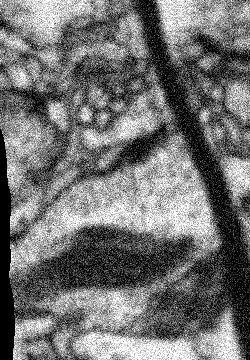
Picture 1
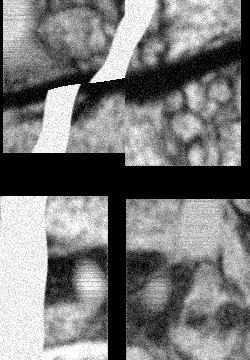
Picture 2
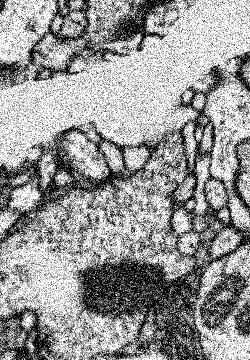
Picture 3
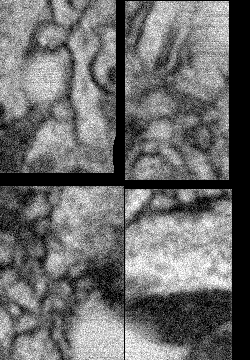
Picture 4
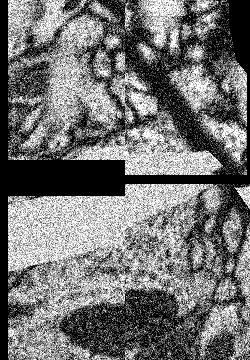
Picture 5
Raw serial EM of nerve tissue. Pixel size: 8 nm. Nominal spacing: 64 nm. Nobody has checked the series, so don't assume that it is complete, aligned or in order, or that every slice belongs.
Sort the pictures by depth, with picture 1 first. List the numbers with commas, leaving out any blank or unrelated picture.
1, 2, 4, 5, 3

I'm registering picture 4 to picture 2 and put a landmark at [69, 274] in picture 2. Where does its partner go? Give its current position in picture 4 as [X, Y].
[166, 314]

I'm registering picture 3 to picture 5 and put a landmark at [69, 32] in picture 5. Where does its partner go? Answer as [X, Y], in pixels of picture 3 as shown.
[32, 50]

